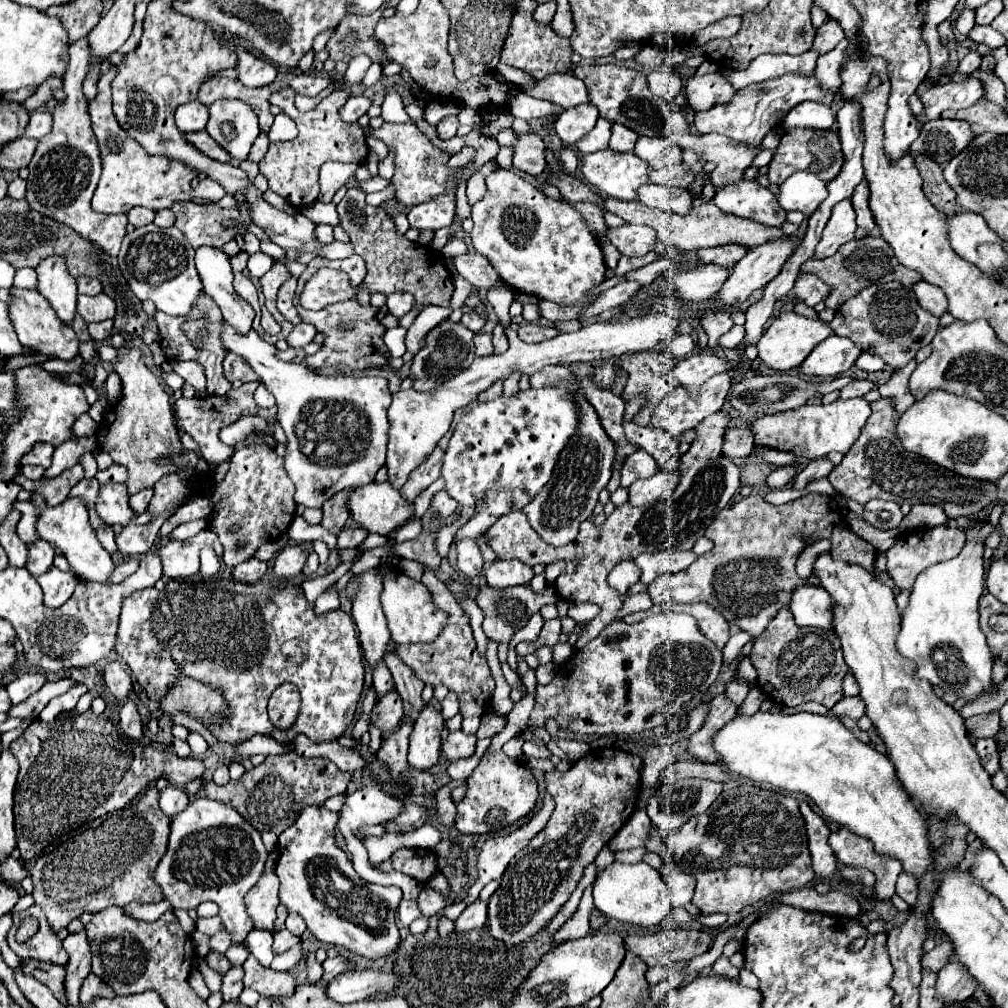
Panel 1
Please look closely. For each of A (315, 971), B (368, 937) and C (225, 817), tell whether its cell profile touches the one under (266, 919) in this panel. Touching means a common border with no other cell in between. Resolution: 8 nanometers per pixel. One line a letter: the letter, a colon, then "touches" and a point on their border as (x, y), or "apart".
A: apart
B: touches (279, 885)
C: touches (244, 902)

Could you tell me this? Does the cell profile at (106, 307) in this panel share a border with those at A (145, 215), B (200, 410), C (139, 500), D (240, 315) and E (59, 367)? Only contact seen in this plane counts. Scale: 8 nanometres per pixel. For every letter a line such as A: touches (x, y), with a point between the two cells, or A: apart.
A: apart
B: apart
C: apart
D: apart
E: apart

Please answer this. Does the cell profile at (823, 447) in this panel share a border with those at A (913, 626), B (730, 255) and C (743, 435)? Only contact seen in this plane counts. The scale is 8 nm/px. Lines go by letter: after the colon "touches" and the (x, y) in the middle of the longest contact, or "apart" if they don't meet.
A: apart
B: apart
C: touches (753, 435)

